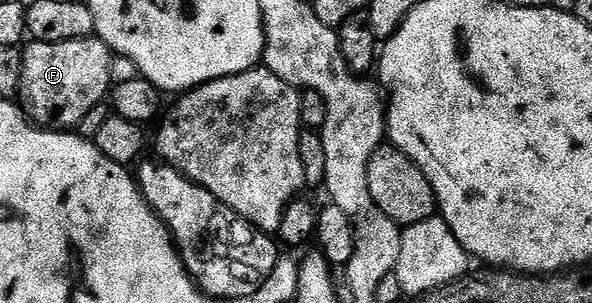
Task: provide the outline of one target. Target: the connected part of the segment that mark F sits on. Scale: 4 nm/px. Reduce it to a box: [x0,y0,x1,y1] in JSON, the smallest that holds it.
[18,35,114,130]

